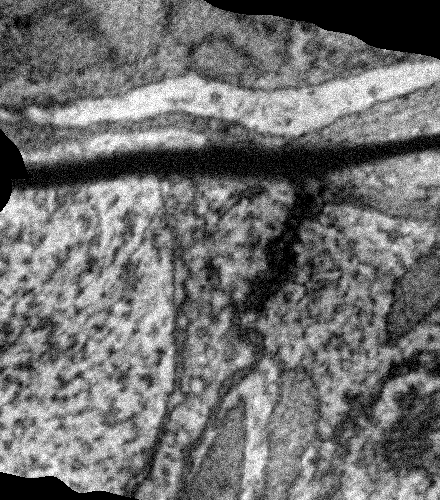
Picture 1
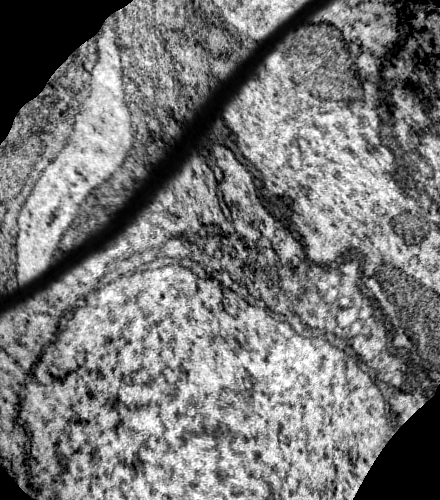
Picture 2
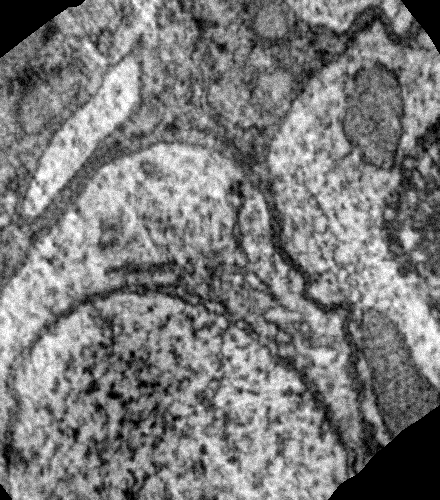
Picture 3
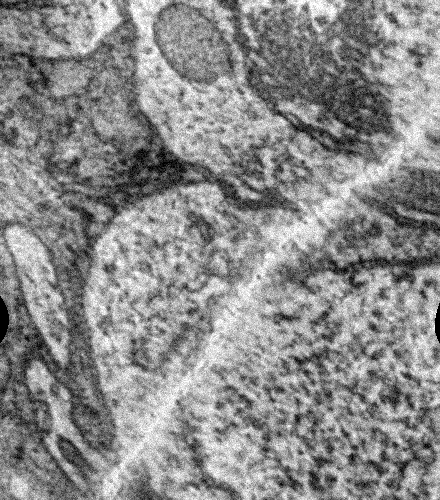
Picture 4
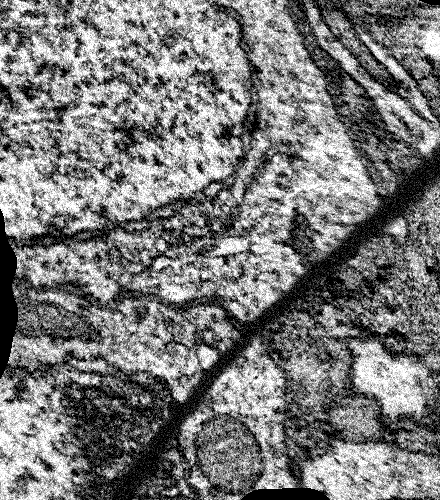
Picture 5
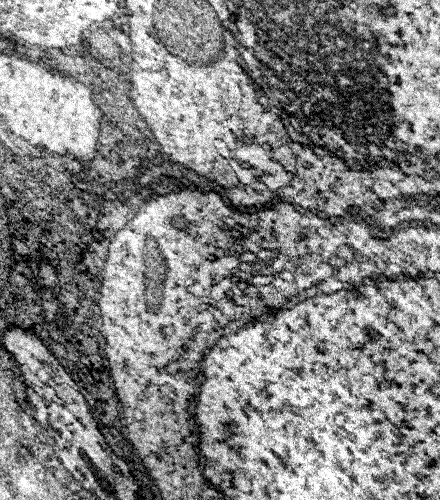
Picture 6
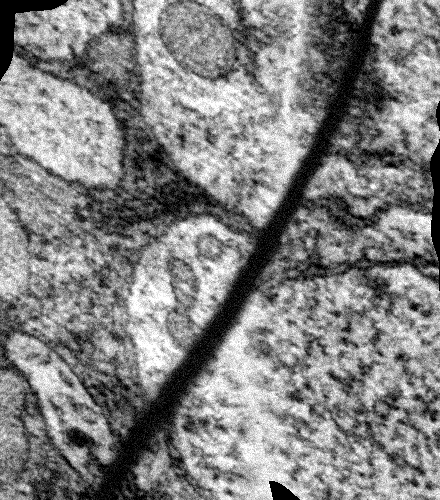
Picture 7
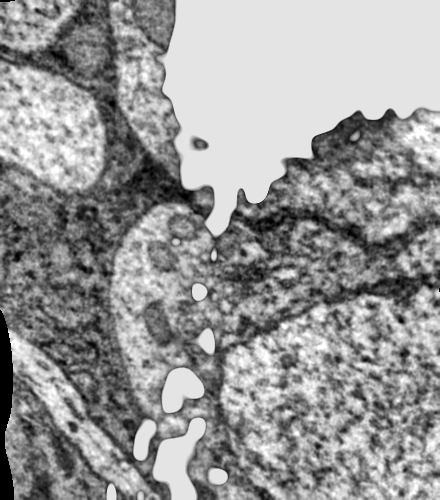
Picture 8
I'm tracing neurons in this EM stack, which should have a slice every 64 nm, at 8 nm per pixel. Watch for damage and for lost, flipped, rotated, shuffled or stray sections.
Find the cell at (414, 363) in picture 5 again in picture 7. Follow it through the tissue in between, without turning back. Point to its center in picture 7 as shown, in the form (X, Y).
(74, 136)

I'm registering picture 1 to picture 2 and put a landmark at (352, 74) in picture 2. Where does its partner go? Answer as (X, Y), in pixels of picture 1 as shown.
(419, 313)

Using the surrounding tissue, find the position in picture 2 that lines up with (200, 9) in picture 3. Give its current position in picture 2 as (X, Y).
(157, 26)

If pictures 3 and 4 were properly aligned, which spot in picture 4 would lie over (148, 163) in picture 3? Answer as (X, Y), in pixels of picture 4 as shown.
(102, 264)

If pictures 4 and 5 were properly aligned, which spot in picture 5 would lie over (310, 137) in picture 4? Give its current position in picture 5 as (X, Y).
(151, 394)

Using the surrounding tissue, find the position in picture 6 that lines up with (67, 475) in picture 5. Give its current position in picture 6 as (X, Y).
(393, 46)

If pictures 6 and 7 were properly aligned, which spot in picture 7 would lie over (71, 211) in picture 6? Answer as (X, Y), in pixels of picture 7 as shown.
(88, 230)

